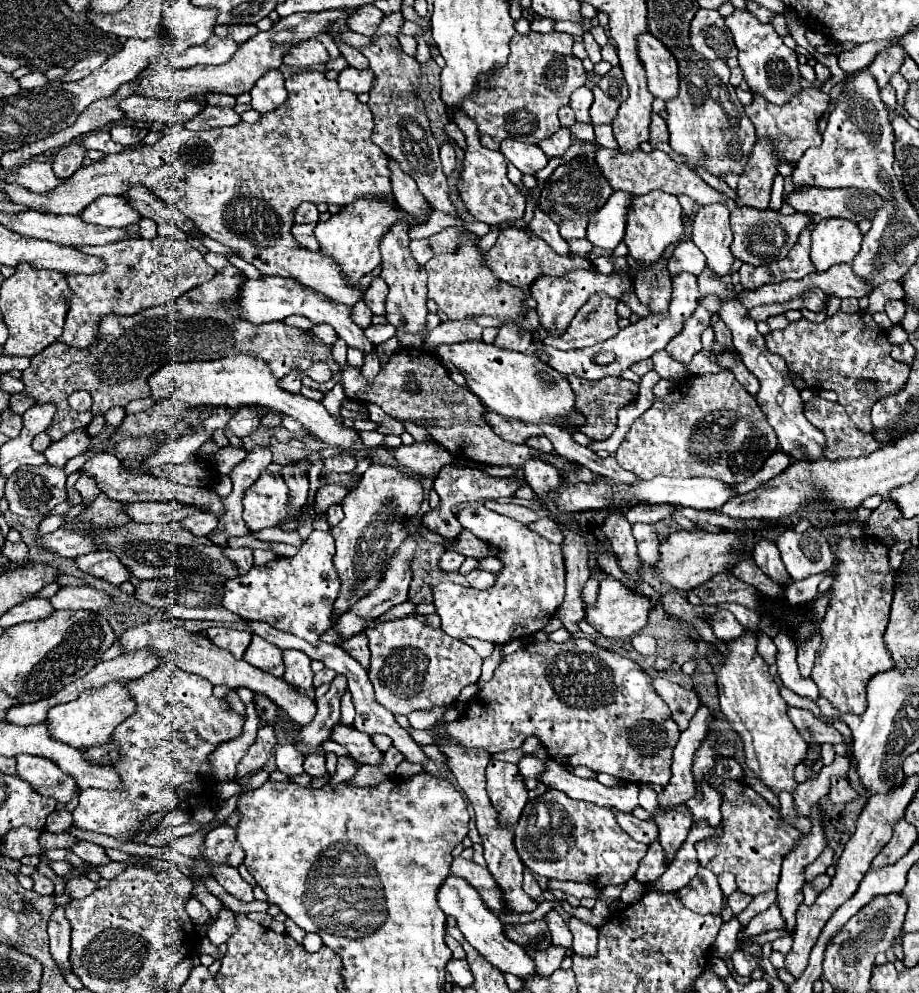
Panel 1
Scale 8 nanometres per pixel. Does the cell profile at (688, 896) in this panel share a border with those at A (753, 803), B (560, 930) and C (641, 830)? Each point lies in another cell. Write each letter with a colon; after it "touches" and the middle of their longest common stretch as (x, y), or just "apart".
A: touches (709, 869)
B: apart
C: apart

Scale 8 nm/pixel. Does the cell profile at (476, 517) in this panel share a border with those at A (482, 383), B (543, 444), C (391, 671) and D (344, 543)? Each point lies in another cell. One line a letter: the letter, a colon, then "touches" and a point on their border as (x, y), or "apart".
A: apart
B: apart
C: touches (444, 629)
D: apart

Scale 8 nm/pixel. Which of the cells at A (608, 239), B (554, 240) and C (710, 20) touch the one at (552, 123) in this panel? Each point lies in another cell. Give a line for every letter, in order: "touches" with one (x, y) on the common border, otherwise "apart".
A: apart
B: apart
C: apart

